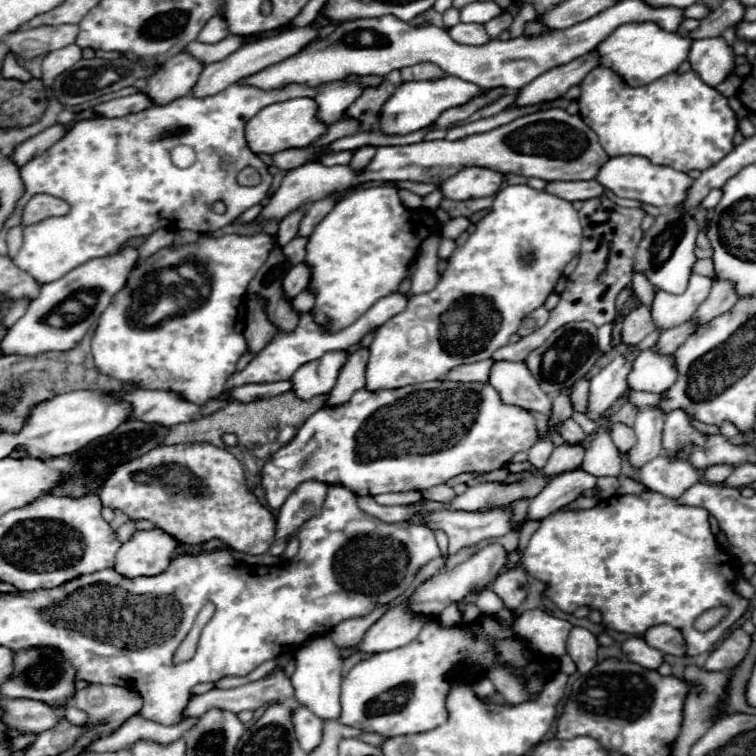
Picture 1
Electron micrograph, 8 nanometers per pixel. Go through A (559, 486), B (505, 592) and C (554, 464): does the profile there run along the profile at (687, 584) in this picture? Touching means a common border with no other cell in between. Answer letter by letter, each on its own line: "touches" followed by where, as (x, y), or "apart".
A: touches (550, 514)
B: touches (524, 570)
C: apart

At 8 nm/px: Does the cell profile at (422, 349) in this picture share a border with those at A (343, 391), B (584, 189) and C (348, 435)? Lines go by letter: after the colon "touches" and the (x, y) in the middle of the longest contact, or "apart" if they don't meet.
A: touches (366, 365)
B: touches (556, 195)
C: touches (402, 386)

